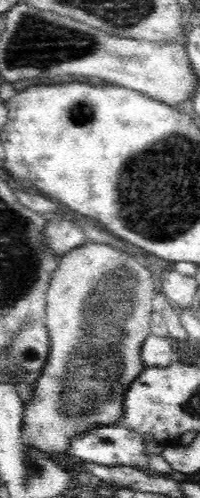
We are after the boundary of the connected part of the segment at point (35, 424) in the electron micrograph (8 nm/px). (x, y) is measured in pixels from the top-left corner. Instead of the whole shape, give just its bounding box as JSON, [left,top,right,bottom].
[21,240,155,467]

